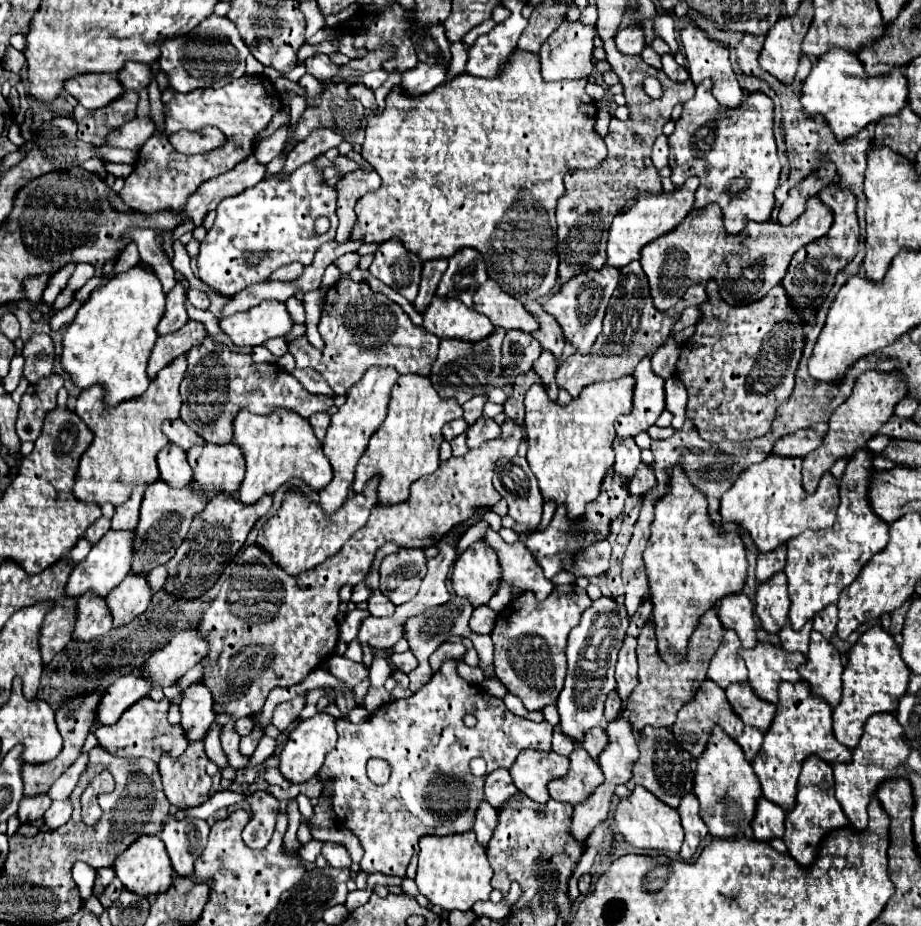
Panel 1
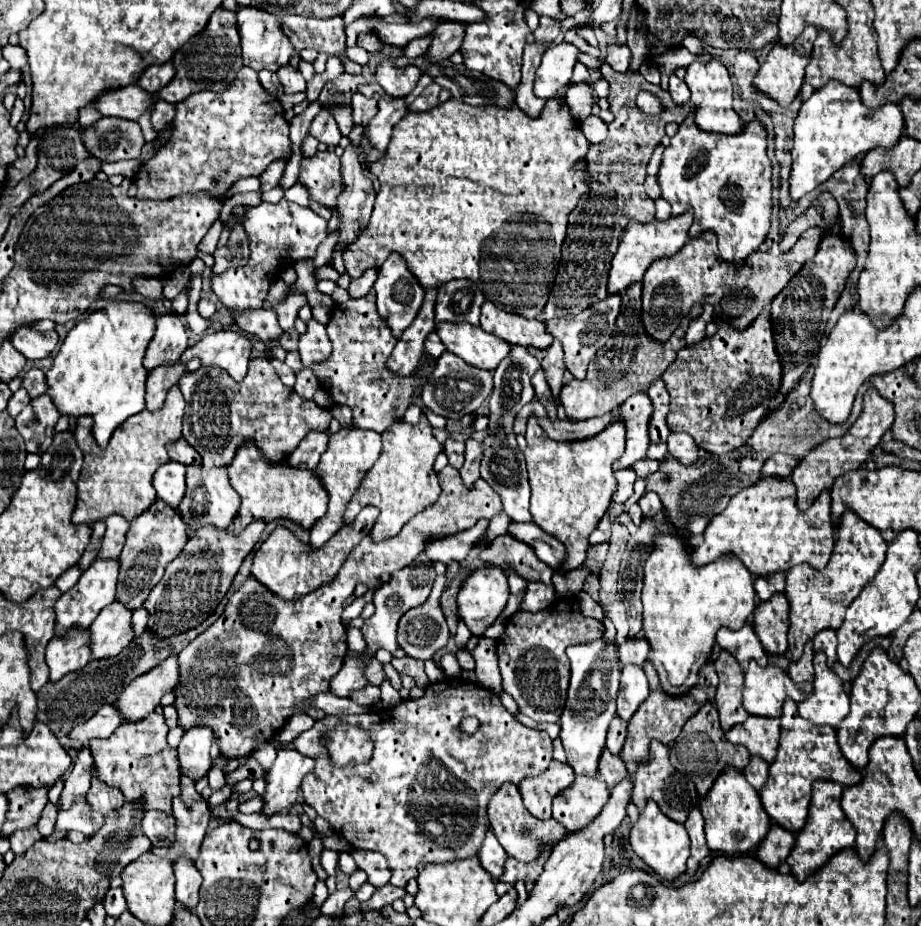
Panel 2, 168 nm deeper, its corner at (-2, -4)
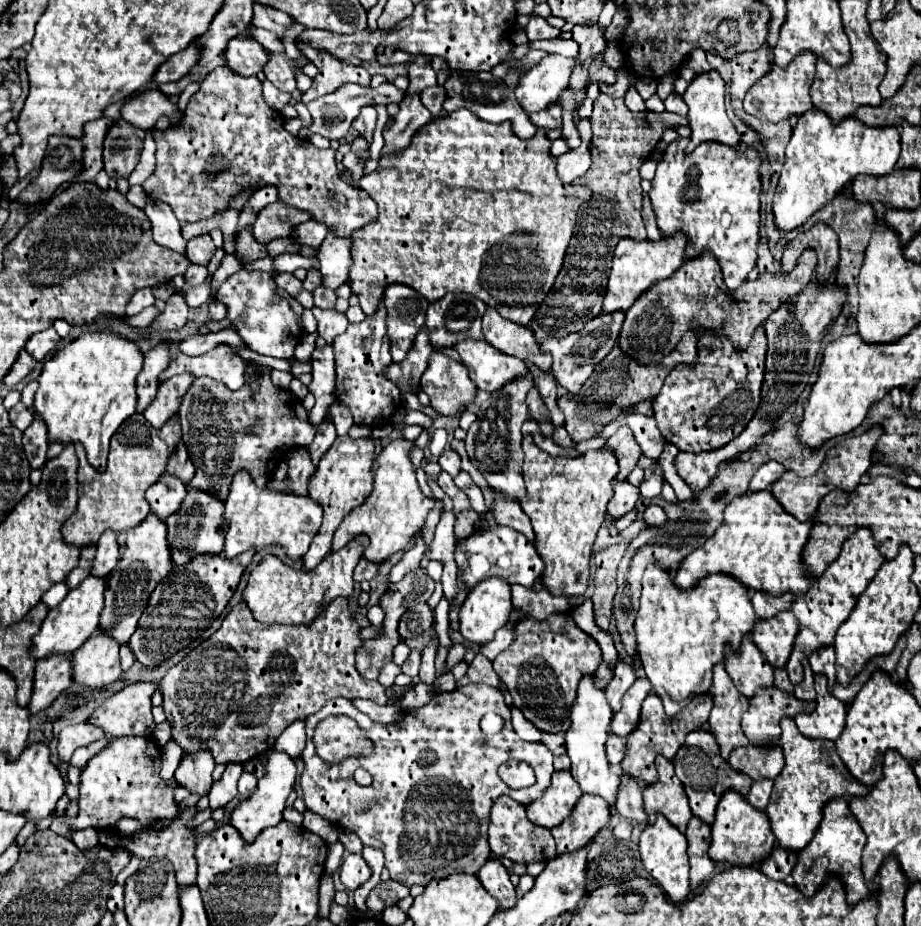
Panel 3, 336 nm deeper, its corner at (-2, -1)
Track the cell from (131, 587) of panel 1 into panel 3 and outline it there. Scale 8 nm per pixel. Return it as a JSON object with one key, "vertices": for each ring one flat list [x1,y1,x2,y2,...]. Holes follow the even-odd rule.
{"vertices":[[95,632,75,654,71,654,71,678,75,684,89,688,89,690,103,690,119,680,119,644,111,642,107,634]]}

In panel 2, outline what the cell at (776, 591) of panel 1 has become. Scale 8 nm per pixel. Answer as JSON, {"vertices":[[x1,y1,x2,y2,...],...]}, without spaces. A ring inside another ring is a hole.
{"vertices":[[775,593,769,601,759,603,753,611,753,625,765,651,783,655,787,651,787,629,789,629,787,597,783,593]]}

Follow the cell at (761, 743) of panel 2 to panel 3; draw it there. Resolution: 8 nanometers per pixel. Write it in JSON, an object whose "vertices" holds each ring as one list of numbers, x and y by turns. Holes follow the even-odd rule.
{"vertices":[[747,746,747,748,739,748,739,750,735,750,735,754,731,754,729,766,735,772,743,772,753,782,757,782,757,780,765,780,765,778,775,780,783,770,785,760,783,760,779,746,773,746,771,750,767,750,767,754,763,754,763,750,759,750,757,746]]}

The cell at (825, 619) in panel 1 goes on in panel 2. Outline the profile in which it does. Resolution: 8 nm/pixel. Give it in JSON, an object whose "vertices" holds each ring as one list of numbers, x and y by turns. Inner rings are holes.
{"vertices":[[823,629,813,637,815,651,823,651,827,655,827,665,831,667,837,661,837,637,835,629]]}

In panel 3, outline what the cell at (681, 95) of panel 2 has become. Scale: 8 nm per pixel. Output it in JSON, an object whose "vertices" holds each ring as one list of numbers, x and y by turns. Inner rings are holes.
{"vertices":[[669,94,669,98,665,100,665,110,679,116,687,116,687,104,683,104,681,96,675,96,675,94]]}

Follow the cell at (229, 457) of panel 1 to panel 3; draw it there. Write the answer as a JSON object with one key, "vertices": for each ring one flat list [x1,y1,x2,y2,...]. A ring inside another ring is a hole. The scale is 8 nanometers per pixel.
{"vertices":[[187,490,187,498,183,500,183,510,167,518,167,542,171,548,173,566,183,566,191,562,199,554,221,554,223,552,223,530,227,528,223,522,223,502,211,498,209,494,199,494,199,490]]}

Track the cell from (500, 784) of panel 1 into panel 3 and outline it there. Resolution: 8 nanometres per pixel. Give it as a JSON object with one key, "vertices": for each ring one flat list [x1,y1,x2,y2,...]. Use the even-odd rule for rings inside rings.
{"vertices":[[507,796,499,798,491,808,489,846,497,858,509,858,509,860,521,862,521,864,531,864,531,862,555,858,555,840,551,838,551,832,529,822,525,808]]}

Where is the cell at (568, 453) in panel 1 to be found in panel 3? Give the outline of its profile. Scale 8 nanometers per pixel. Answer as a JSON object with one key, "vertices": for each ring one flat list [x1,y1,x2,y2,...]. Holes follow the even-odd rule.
{"vertices":[[531,436,523,438,523,480,527,486,527,494,519,498,519,504,523,512,529,516,535,532,535,548,541,560,545,562,545,570,541,574,541,584,549,590,553,596,583,596,589,584,589,560,591,560,591,548,597,536,597,530,607,518,607,502,613,496,613,480,619,472,619,466,615,462,615,456,611,450,589,450,581,458,551,458,549,454,543,454,541,448,535,446]]}

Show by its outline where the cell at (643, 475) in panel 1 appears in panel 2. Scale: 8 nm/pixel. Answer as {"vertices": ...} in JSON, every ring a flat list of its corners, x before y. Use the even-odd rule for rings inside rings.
{"vertices":[[647,491,641,499,639,499,639,507,643,511,645,517,653,517,655,513,661,511,661,501,659,501,659,495,653,493,653,491]]}

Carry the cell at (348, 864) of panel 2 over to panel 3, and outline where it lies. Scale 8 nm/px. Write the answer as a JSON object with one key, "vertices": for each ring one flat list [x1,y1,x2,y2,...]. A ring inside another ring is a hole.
{"vertices":[[347,854,339,874,341,874,341,882,345,884,345,890,355,892,361,884,365,884,371,878,373,872,361,854]]}

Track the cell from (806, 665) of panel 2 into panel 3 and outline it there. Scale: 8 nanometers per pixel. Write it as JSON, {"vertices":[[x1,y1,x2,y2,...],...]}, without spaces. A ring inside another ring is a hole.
{"vertices":[[805,662,803,666,805,666,805,680,795,688,795,698,803,700,803,702,811,702,811,700,815,700,813,672,811,672,811,668,809,668,809,662]]}

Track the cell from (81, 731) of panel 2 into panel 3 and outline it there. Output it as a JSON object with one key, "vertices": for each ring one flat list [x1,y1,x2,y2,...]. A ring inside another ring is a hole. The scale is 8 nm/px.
{"vertices":[[87,722,75,724,75,726,67,726,67,730,63,730,59,734,59,746,57,746,59,762,61,764,69,764,71,754,77,748,87,746,87,744,99,740,101,736,105,736,105,734,101,730,95,730,95,726,87,726]]}

